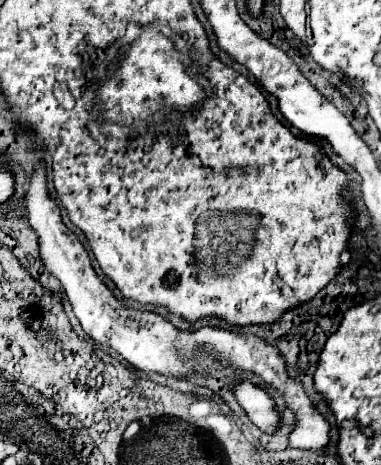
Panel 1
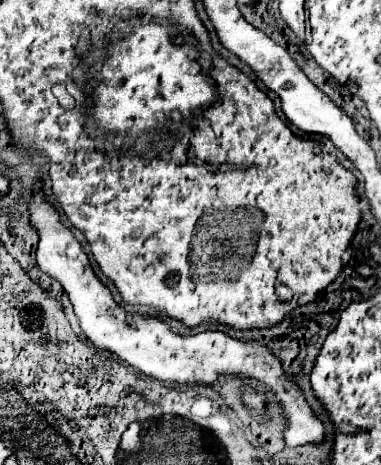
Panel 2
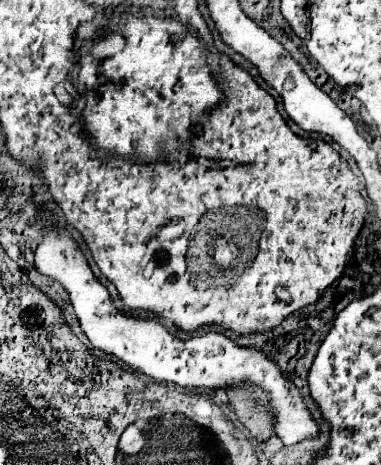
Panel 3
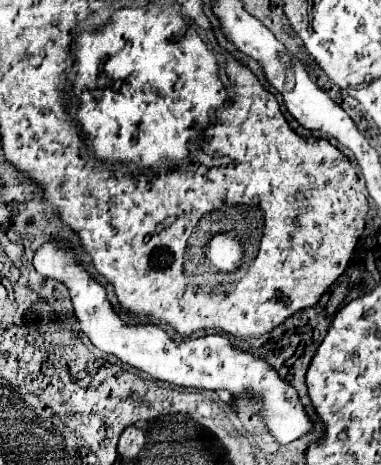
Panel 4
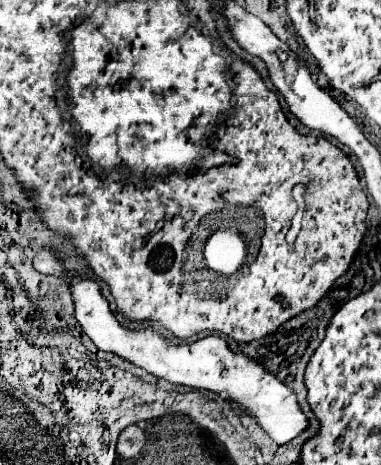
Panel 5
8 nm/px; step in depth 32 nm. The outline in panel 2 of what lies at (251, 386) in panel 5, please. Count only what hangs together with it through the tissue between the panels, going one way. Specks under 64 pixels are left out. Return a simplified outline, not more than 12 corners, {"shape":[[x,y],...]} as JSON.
{"shape":[[36,192],[36,264],[96,348],[162,382],[254,378],[278,398],[286,446],[322,422],[280,362],[212,330],[178,336],[126,314]]}

